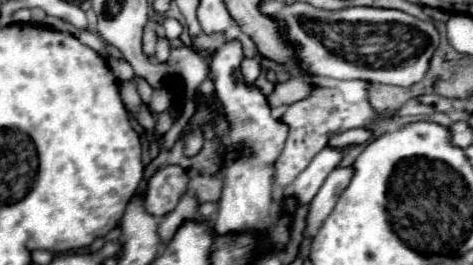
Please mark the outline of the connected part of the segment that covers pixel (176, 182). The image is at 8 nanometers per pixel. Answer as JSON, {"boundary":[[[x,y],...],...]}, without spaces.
{"boundary":[[[166,165],[158,169],[150,177],[148,189],[146,189],[148,213],[152,213],[154,217],[162,217],[170,213],[178,205],[180,197],[184,195],[188,181],[190,181],[190,175],[178,165]]]}

